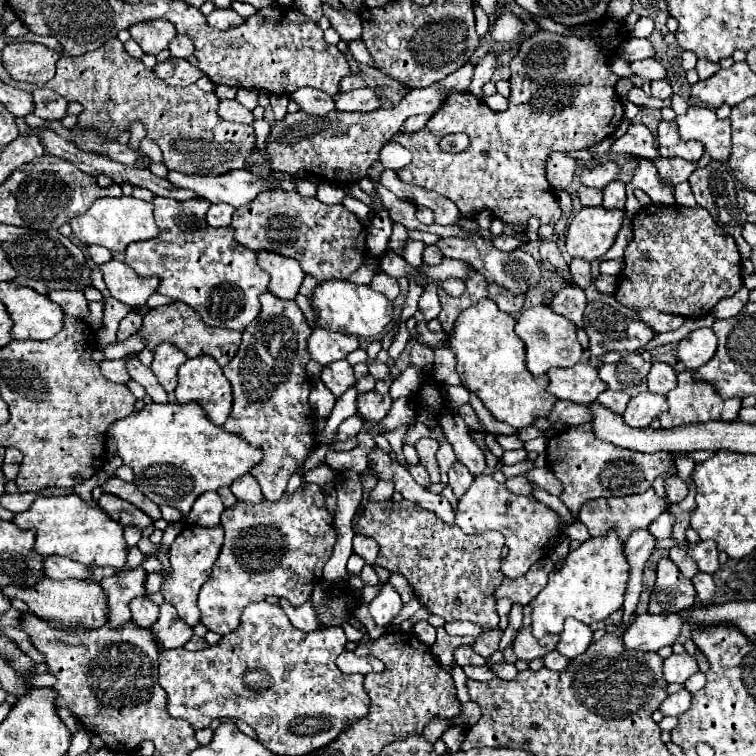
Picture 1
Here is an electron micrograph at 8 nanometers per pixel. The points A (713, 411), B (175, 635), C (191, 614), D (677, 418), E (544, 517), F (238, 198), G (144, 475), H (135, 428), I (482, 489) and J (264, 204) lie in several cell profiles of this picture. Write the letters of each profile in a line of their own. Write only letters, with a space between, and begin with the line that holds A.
A D
B
C
E I
F
G H
J

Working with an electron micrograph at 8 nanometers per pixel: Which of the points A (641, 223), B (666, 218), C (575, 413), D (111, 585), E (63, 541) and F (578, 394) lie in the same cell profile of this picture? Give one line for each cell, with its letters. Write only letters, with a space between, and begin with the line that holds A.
A B
C
D
E
F

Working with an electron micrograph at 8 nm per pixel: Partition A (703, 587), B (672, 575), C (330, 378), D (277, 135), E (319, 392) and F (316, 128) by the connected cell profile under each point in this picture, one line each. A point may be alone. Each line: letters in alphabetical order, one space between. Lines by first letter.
A
B
C
D F
E

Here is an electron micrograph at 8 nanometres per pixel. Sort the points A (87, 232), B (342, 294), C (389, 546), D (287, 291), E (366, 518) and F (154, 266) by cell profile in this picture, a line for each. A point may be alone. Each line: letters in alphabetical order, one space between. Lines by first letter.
A
B
C E
D
F

